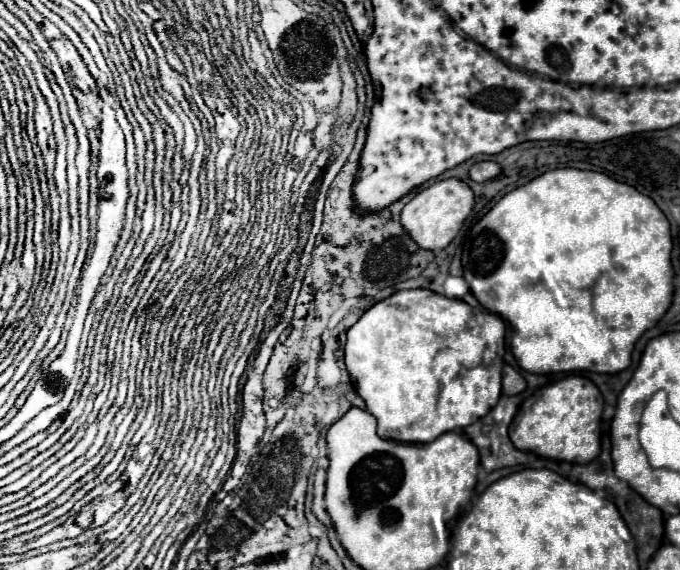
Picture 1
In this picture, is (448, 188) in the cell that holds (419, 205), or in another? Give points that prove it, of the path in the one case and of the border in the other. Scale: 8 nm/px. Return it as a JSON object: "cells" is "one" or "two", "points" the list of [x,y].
{"cells":"one","points":[[432,192]]}

